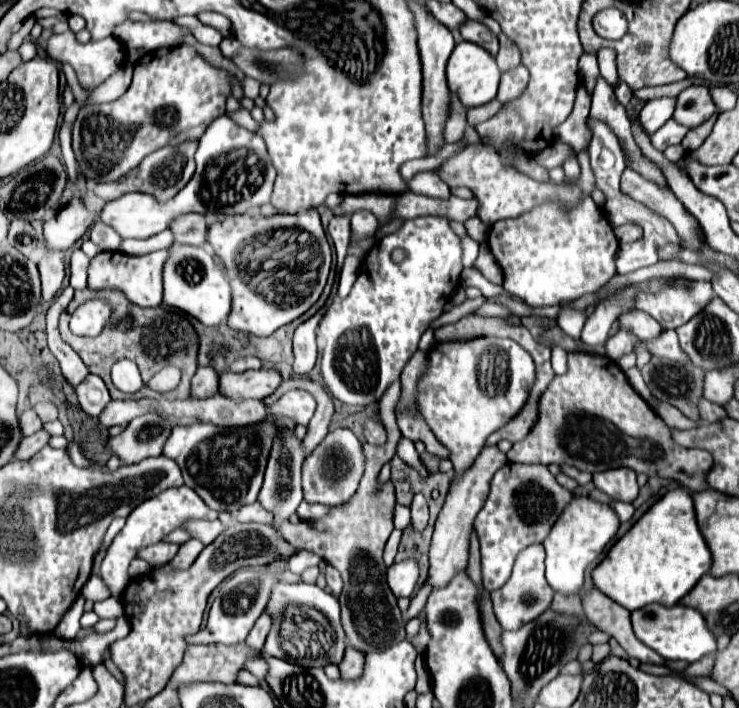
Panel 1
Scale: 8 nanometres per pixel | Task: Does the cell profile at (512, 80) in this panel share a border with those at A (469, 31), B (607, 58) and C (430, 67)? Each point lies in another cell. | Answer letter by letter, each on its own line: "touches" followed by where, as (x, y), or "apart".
A: apart
B: apart
C: apart

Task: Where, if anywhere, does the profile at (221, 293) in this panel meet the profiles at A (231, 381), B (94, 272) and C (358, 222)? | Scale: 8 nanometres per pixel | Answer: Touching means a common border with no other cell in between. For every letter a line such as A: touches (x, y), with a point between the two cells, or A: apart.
A: apart
B: touches (161, 275)
C: apart

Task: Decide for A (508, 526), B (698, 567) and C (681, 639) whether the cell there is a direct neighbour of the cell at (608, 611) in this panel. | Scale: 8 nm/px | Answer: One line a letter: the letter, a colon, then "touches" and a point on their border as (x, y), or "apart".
A: apart
B: touches (611, 598)
C: touches (642, 641)

